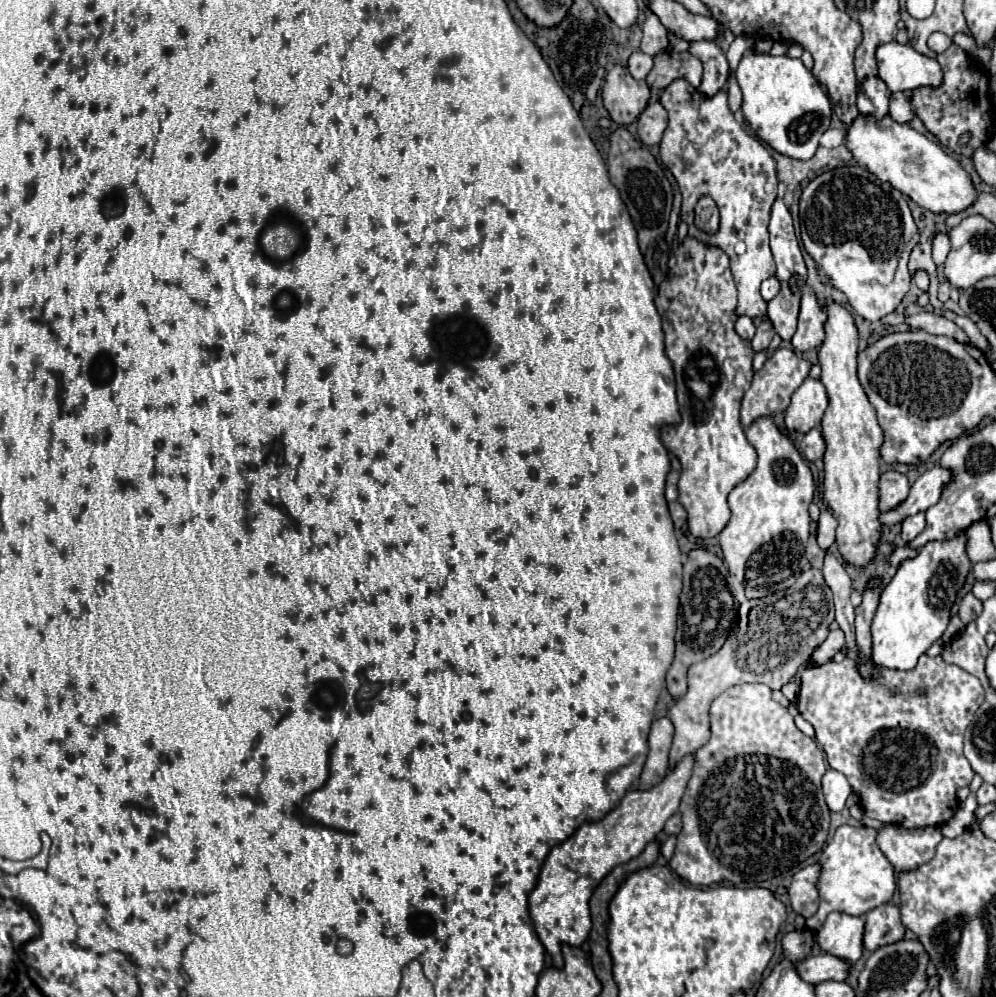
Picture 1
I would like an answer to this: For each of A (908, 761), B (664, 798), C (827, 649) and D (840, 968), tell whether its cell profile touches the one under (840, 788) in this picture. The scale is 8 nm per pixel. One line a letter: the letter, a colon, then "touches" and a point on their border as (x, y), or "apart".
A: touches (844, 776)
B: apart
C: apart
D: apart

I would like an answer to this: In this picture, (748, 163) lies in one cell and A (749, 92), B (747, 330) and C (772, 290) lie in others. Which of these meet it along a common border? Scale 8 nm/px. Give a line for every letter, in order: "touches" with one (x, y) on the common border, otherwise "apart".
A: touches (757, 137)
B: touches (747, 316)
C: touches (760, 288)

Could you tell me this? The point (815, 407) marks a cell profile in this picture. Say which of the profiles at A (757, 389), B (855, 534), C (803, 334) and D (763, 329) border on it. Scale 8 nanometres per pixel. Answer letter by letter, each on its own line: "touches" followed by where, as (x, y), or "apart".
A: touches (795, 391)
B: touches (827, 398)
C: apart
D: apart

